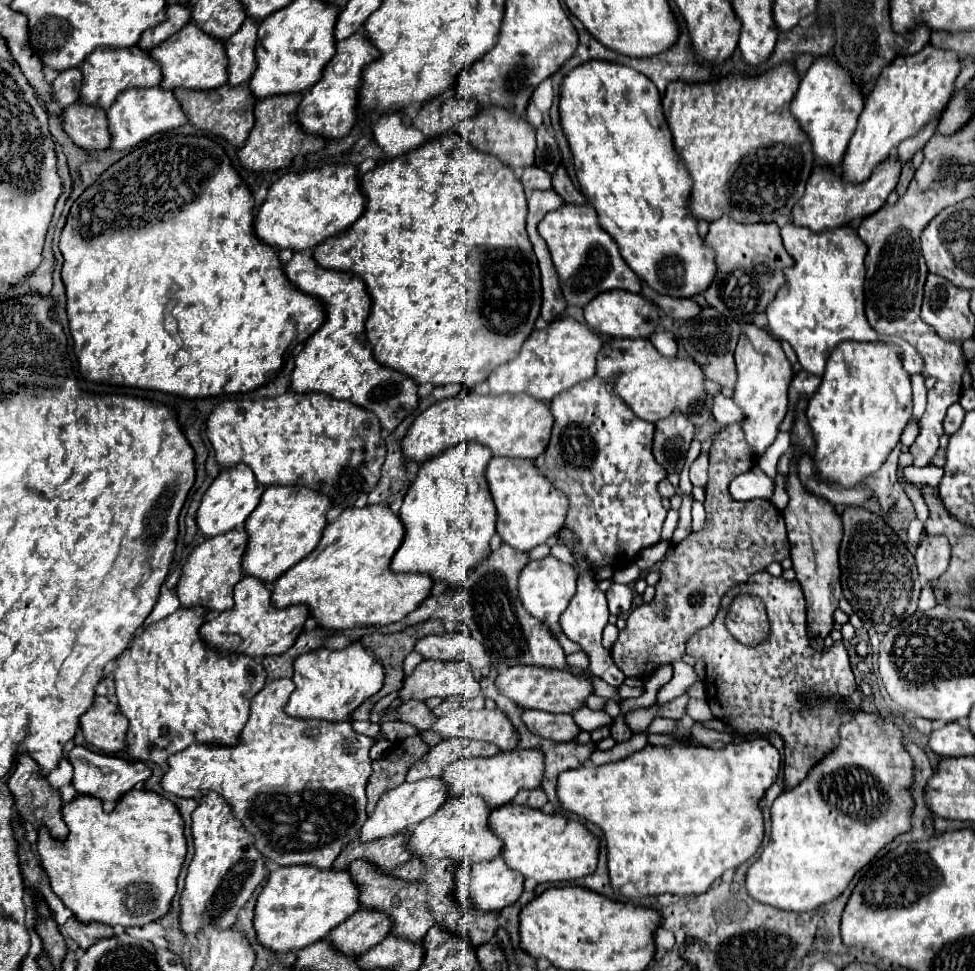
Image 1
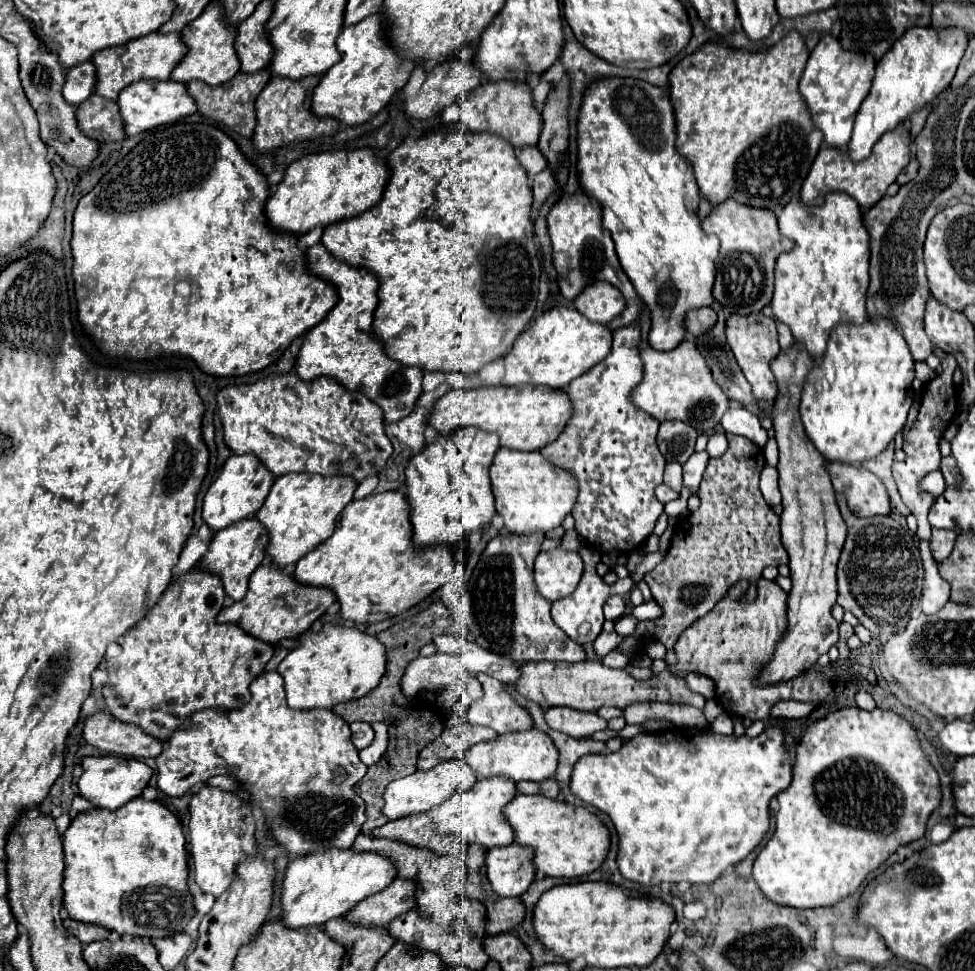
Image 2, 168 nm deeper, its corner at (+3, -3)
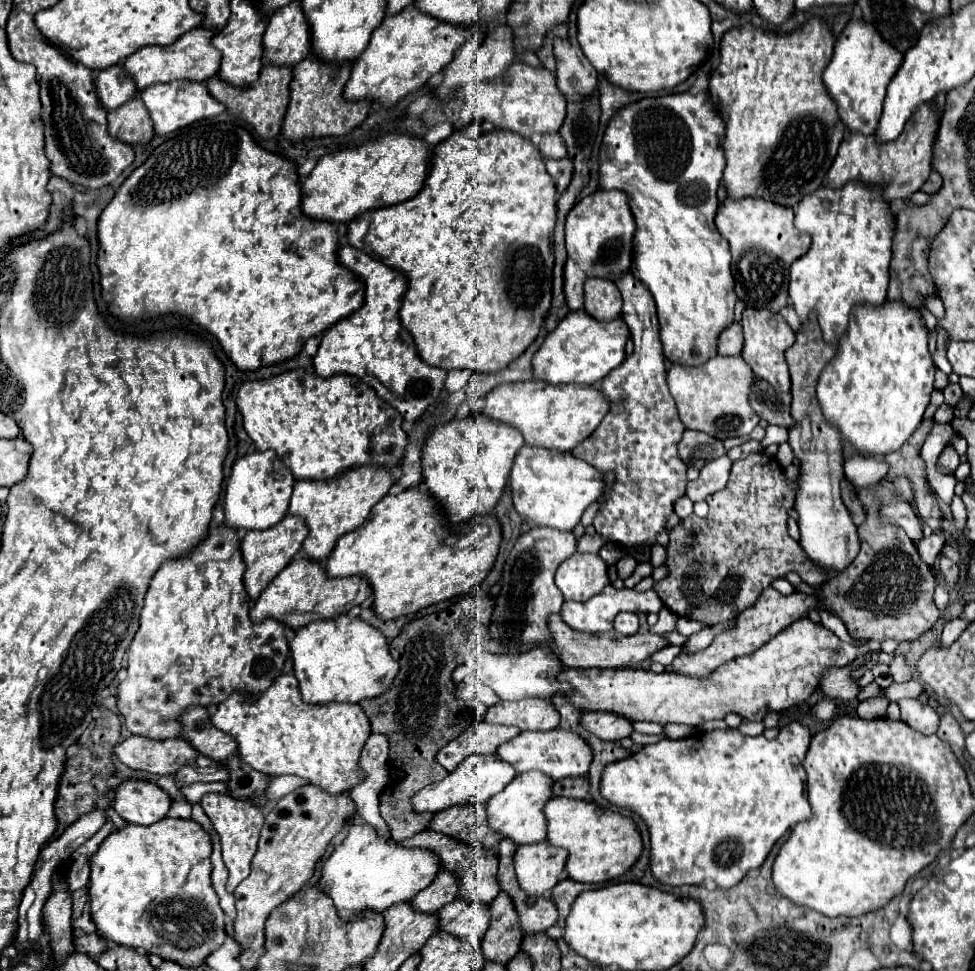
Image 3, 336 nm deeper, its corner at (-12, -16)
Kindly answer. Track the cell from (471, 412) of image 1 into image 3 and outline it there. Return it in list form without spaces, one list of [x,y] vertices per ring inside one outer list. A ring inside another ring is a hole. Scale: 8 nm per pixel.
[[[539,380],[509,382],[495,386],[487,394],[483,414],[515,426],[529,446],[573,450],[583,442],[609,412],[609,404],[599,388],[575,388],[575,384],[539,384]]]

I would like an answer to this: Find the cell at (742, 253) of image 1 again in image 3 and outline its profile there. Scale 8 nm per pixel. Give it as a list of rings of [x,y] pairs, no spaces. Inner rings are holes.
[[[727,196],[717,210],[715,224],[721,236],[729,242],[737,298],[751,308],[779,312],[787,304],[787,272],[811,244],[811,238],[793,226],[793,210],[779,208],[779,204],[767,200],[755,200],[755,196],[741,200]]]

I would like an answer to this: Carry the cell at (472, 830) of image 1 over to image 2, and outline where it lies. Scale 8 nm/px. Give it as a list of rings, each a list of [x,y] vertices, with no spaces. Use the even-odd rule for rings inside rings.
[[[502,777],[480,779],[468,791],[454,793],[438,807],[432,807],[428,815],[432,817],[436,835],[462,837],[468,845],[480,845],[484,851],[488,851],[492,847],[504,847],[514,843],[512,827],[502,817],[502,809],[514,799],[514,795],[516,795],[516,785],[508,779]]]

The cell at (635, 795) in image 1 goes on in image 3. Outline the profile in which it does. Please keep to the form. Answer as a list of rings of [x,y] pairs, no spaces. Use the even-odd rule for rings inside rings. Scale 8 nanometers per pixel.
[[[789,722],[785,724],[777,738],[767,740],[763,734],[761,736],[743,736],[737,728],[733,730],[713,730],[713,732],[705,732],[705,734],[697,734],[697,736],[689,736],[689,738],[681,738],[681,740],[671,740],[671,738],[661,738],[657,744],[651,746],[643,746],[639,752],[613,762],[605,768],[603,772],[603,780],[601,780],[601,794],[615,806],[627,806],[631,812],[637,812],[649,826],[651,832],[651,872],[669,886],[683,886],[683,884],[701,884],[705,878],[711,878],[717,882],[719,888],[731,888],[735,884],[741,882],[741,878],[749,872],[759,868],[767,854],[771,852],[773,844],[795,824],[805,822],[811,818],[811,806],[807,802],[807,794],[805,794],[805,768],[803,768],[803,760],[807,754],[807,748],[811,744],[811,730],[799,722]]]

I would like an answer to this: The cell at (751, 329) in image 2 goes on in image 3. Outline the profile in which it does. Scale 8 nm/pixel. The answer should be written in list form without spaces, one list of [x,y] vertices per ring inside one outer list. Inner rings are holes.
[[[745,308],[741,326],[745,332],[745,346],[743,346],[743,358],[747,364],[753,368],[755,376],[761,380],[767,380],[775,390],[779,392],[789,392],[789,370],[785,362],[785,350],[793,346],[795,342],[795,332],[791,326],[785,322],[785,318],[779,312],[771,312],[769,308]]]

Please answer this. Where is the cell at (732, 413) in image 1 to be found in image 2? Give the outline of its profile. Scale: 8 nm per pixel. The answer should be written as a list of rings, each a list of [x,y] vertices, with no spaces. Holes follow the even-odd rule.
[[[742,407],[740,409],[728,409],[720,423],[722,423],[726,433],[742,435],[760,447],[764,447],[768,441],[768,435],[766,435],[764,427],[760,425],[758,417],[754,413],[750,413],[748,409],[742,409]]]

